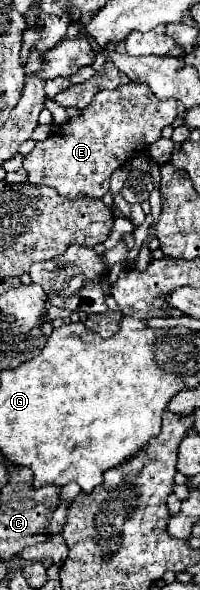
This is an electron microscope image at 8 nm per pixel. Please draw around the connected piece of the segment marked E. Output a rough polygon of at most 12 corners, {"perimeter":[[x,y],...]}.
{"perimeter":[[101,90],[23,158],[31,184],[103,198],[177,100]]}

